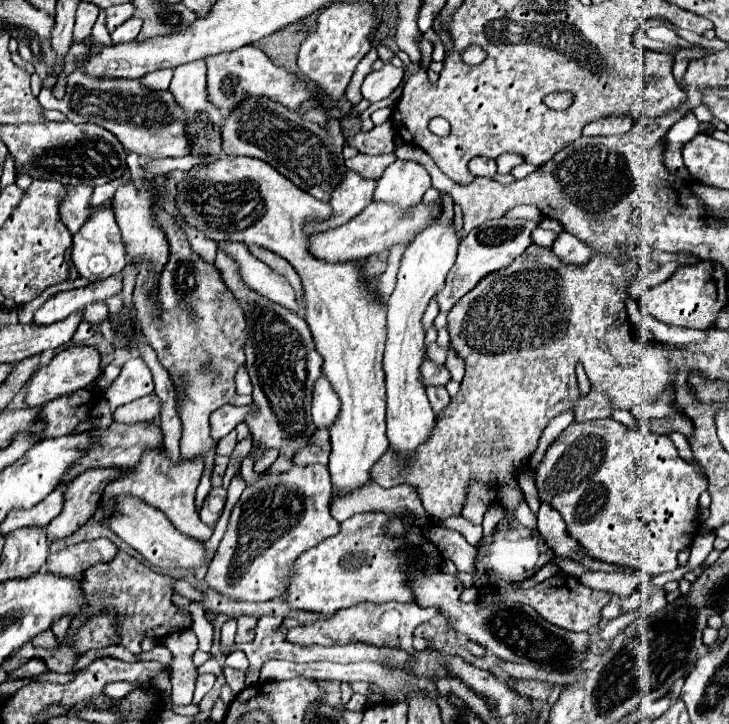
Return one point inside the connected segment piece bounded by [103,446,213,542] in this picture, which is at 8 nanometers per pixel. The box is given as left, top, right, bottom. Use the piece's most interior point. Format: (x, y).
(170, 487)

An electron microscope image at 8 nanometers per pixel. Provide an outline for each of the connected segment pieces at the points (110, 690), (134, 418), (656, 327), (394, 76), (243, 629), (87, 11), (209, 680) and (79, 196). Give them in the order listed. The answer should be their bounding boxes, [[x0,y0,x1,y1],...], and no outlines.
[[104,681,137,699],[113,394,159,424],[641,318,705,346],[363,66,403,102],[235,616,257,642],[73,4,99,42],[196,673,216,705],[59,184,93,234]]

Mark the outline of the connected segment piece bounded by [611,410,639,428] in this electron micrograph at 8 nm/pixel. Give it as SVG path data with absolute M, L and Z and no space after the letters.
M613 410L613 412L611 412L611 418L617 420L617 422L621 422L621 424L625 424L625 426L639 428L637 422L635 422L635 418L631 416L631 412L625 412L625 410Z

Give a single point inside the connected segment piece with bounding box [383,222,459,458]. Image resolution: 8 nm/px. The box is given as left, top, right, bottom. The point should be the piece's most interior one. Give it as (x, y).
(410, 417)

